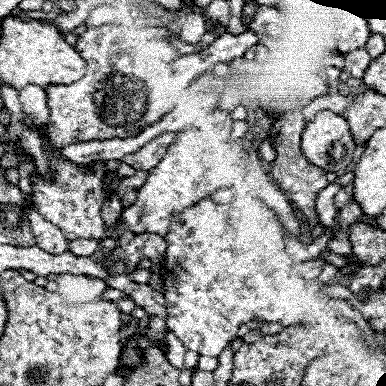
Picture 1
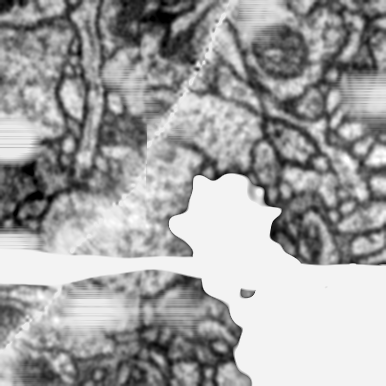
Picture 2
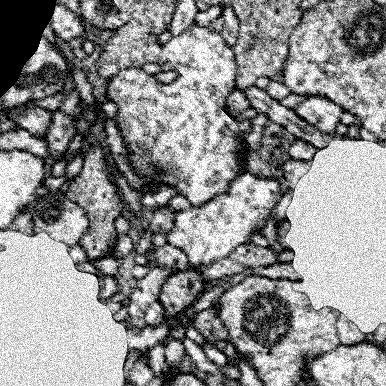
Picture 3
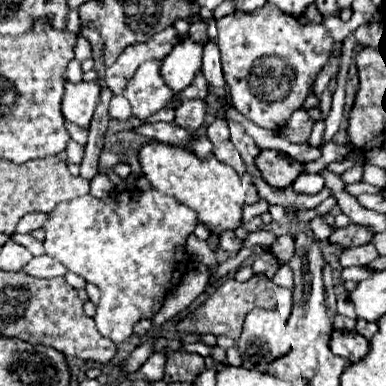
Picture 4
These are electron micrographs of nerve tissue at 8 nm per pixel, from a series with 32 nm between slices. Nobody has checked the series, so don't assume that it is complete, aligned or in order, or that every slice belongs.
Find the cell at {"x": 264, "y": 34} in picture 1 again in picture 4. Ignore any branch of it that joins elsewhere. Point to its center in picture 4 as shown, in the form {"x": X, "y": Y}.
{"x": 348, "y": 238}

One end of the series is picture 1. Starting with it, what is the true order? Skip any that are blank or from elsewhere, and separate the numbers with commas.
1, 2, 3, 4

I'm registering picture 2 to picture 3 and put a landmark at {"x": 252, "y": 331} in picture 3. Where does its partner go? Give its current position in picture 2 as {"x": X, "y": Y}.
{"x": 298, "y": 62}

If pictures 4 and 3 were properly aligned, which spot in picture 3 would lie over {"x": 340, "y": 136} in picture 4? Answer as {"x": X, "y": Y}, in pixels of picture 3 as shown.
{"x": 187, "y": 360}

